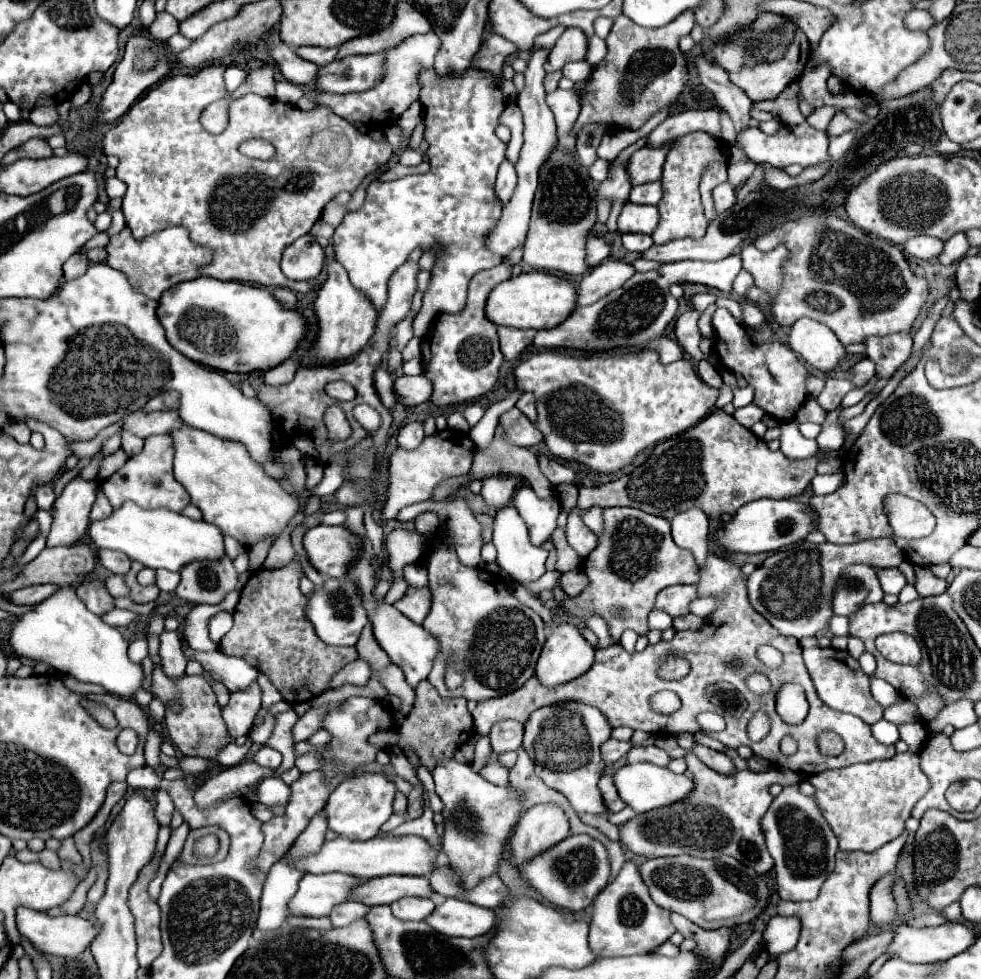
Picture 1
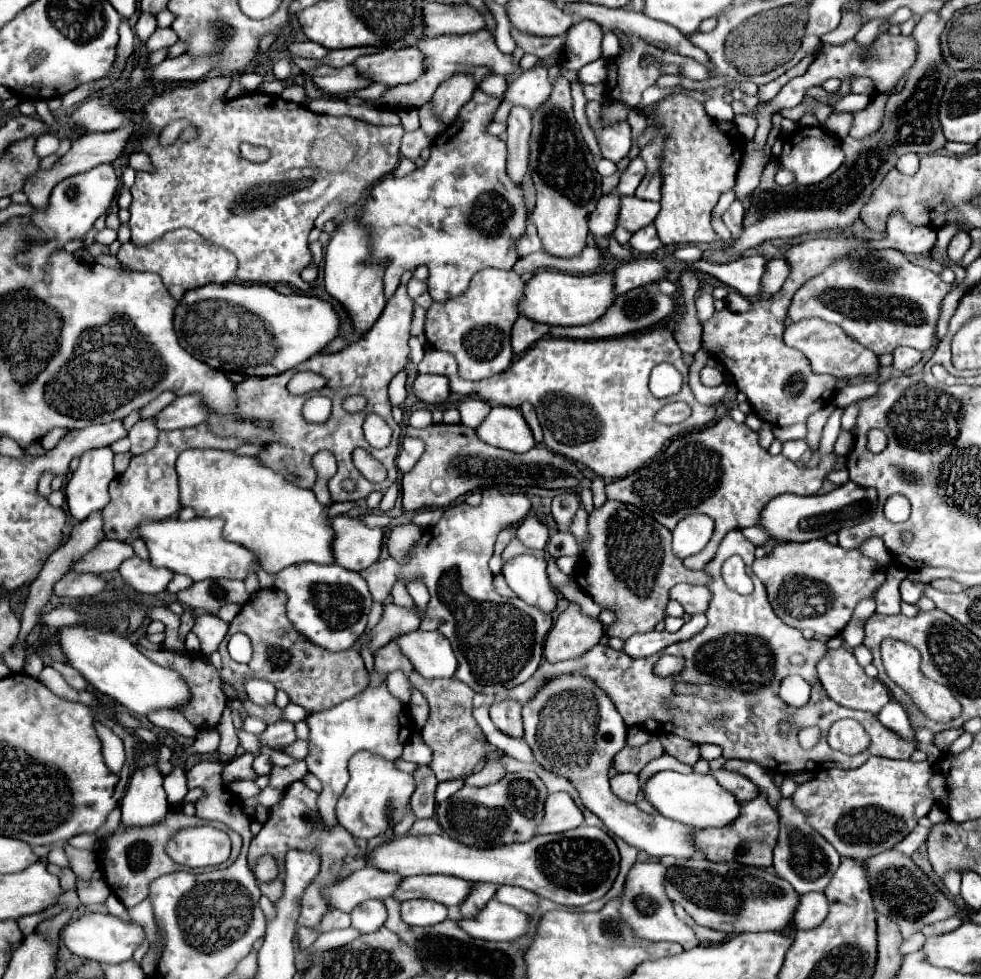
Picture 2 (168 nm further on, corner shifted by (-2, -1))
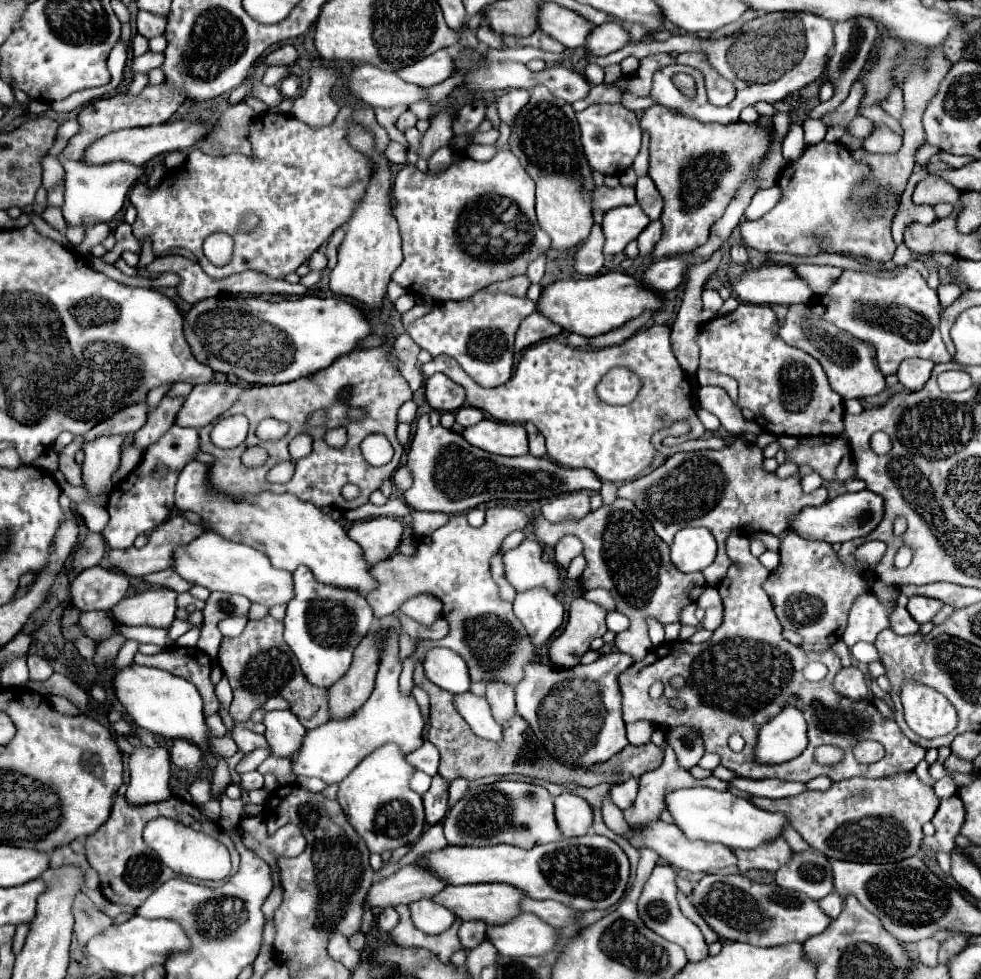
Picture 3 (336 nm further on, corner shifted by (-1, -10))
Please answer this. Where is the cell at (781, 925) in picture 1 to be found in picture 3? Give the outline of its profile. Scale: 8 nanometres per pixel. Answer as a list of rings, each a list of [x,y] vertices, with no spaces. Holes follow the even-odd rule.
[[[832,892],[820,900],[820,906],[822,906],[822,910],[826,910],[826,914],[830,914],[830,918],[838,918],[838,914],[844,908],[844,898],[840,894]]]

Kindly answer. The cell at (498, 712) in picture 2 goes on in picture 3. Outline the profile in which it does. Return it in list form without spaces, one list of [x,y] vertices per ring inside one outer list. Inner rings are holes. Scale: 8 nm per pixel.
[[[488,682],[486,684],[486,700],[492,708],[492,716],[498,724],[504,724],[506,718],[514,716],[514,688],[506,682]]]

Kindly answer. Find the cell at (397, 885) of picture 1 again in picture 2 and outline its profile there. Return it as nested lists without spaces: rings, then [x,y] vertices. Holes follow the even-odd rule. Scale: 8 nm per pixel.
[[[417,875],[401,879],[399,887],[393,893],[393,899],[431,899],[439,901],[445,907],[459,905],[467,897],[471,883],[451,877],[451,875]]]

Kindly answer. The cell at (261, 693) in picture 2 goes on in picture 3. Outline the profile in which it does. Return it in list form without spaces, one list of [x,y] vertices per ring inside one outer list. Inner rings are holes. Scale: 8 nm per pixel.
[[[290,710],[266,712],[264,724],[266,724],[264,736],[274,756],[290,758],[294,752],[300,750],[306,728],[300,724],[300,720]]]

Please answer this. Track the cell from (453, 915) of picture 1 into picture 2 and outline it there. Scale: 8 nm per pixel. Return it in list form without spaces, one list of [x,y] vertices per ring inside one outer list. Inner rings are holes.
[[[491,899],[475,917],[461,917],[457,923],[469,937],[475,939],[513,941],[515,937],[525,933],[529,917],[515,907]]]

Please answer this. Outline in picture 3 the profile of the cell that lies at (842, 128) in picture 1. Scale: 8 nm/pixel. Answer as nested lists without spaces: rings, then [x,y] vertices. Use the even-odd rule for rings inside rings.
[[[878,124],[878,130],[874,130],[874,134],[870,134],[870,138],[862,142],[864,150],[880,152],[880,154],[894,154],[900,150],[900,146],[902,146],[902,138],[894,134],[886,124]]]

